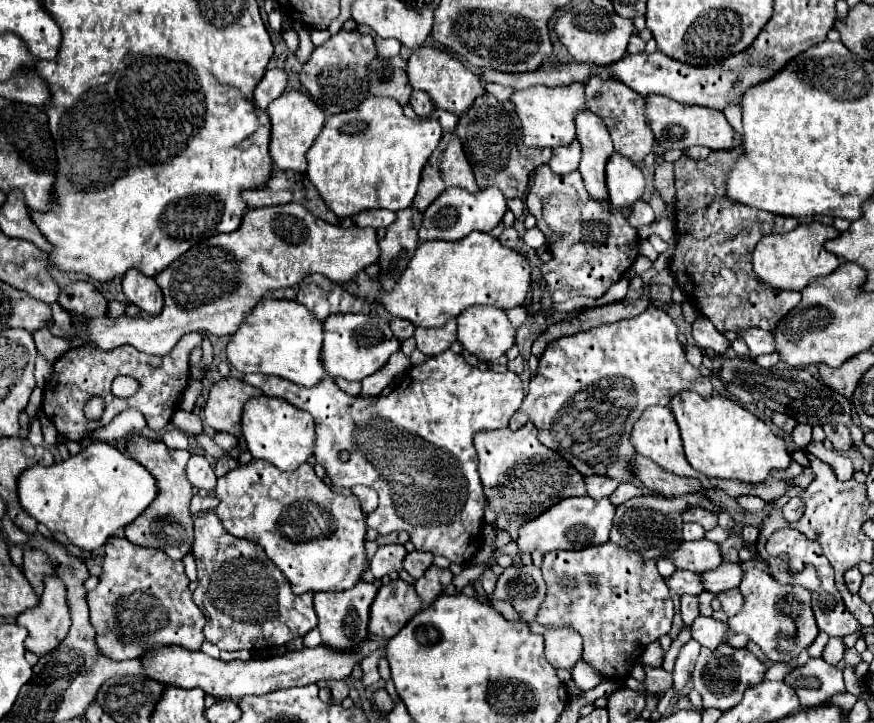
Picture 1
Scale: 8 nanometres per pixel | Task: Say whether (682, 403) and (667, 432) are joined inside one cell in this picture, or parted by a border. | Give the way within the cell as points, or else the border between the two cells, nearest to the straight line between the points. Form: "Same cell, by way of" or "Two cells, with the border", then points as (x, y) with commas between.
Two cells, with the border (670, 407), (674, 417), (677, 419), (685, 456), (689, 464), (698, 473), (702, 474), (703, 479)

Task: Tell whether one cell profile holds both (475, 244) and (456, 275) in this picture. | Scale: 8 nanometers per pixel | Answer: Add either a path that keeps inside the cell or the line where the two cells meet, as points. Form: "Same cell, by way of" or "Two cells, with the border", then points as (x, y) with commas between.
Same cell, by way of (469, 260)

